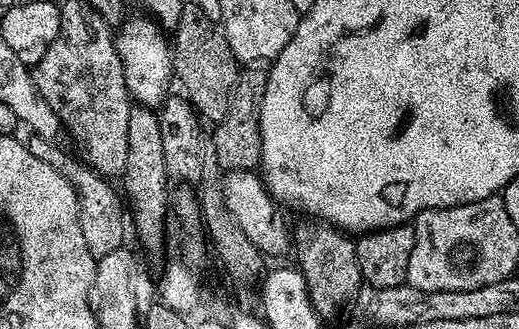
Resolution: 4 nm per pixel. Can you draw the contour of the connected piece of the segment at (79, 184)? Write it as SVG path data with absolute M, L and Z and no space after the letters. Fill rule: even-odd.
M32 135L29 140L29 147L41 162L49 162L49 166L56 168L61 175L72 184L79 199L79 217L81 218L81 232L85 234L85 244L95 257L110 254L112 250L124 247L123 235L129 232L129 228L123 225L123 208L125 212L125 200L114 188L110 179L104 178L91 166L84 162L78 155L70 156L59 142L49 138L41 138Z

